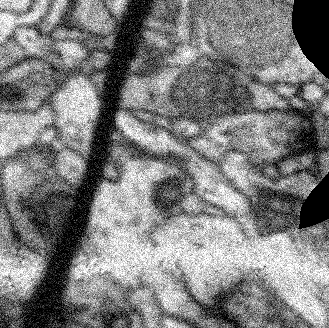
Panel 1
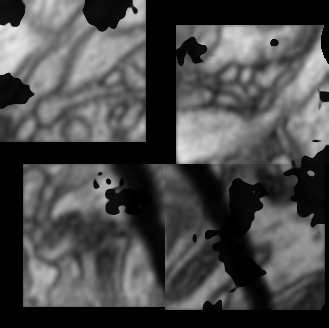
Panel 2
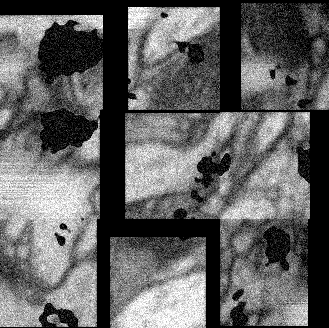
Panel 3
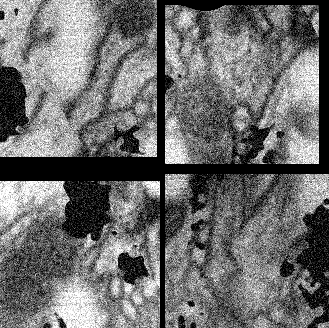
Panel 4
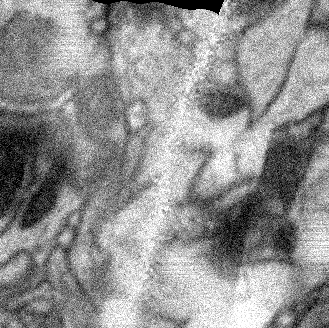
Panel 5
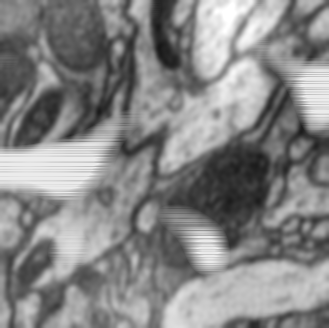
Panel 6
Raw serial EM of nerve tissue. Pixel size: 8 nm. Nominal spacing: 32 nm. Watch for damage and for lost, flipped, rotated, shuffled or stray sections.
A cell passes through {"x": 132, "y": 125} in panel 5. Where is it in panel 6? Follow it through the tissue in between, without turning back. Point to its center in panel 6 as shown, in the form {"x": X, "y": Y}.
{"x": 117, "y": 53}

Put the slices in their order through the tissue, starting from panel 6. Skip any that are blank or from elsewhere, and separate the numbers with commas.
6, 3, 2, 1, 4, 5

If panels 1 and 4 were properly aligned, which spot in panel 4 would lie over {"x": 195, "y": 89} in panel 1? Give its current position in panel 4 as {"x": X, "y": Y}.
{"x": 203, "y": 116}

